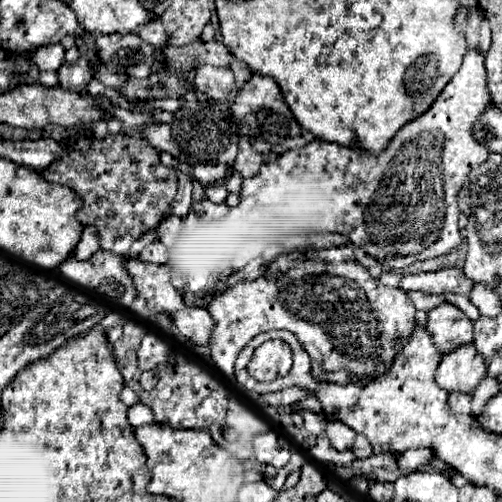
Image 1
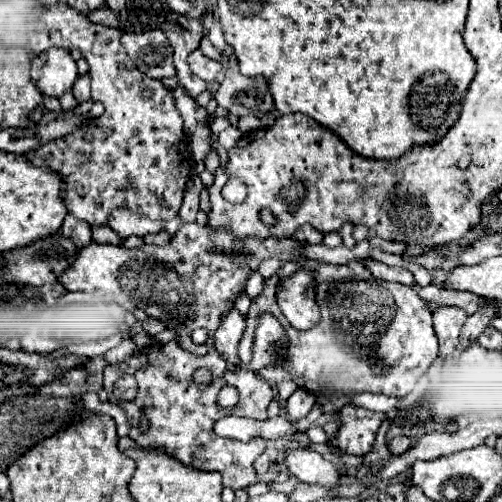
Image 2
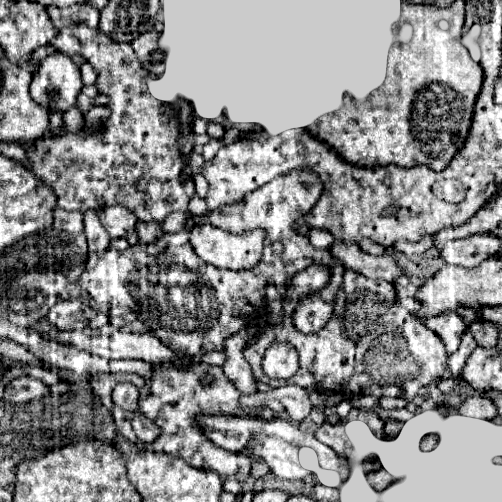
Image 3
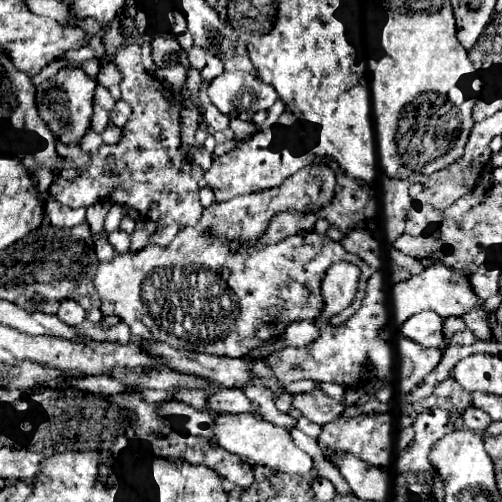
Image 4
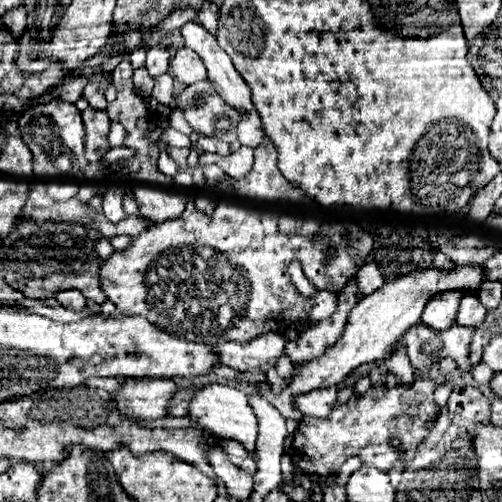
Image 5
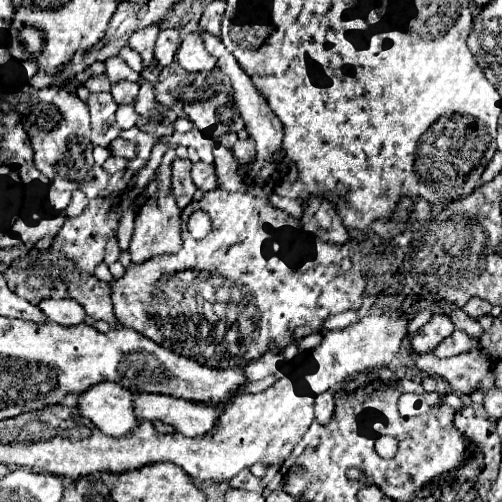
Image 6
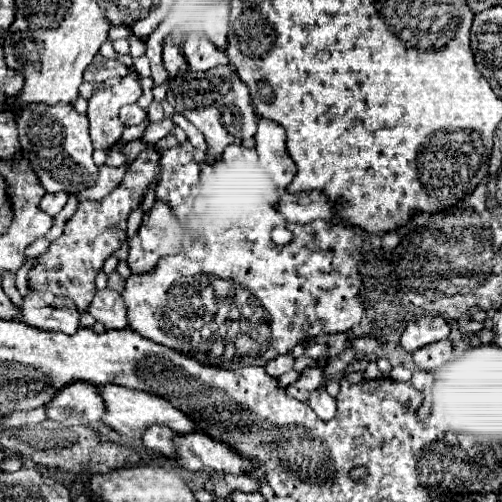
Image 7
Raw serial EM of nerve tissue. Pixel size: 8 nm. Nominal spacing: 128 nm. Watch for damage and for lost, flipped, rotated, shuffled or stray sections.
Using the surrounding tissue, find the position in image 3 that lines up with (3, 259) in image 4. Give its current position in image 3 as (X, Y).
(0, 259)

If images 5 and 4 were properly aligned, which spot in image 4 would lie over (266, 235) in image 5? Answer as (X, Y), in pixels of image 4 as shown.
(272, 260)

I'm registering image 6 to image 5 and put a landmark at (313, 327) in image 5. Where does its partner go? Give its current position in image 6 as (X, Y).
(310, 342)

